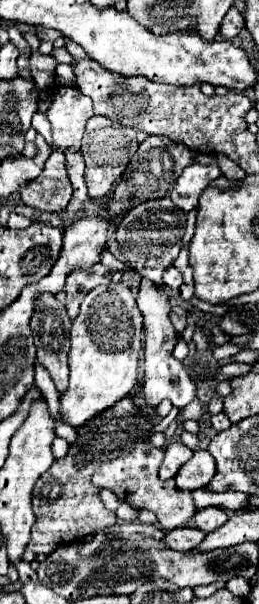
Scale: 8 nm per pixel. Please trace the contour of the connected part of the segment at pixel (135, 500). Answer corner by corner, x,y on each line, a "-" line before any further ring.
141,441
127,455
121,455
109,463
103,463
93,475
93,485
101,489
111,489
123,503
129,503
135,509
153,511
163,531
185,527
191,523
197,511
193,503
193,495
189,491
177,489
175,479
167,479
167,481
159,479
157,471
159,471
161,459
163,459
163,449
153,447
149,441

